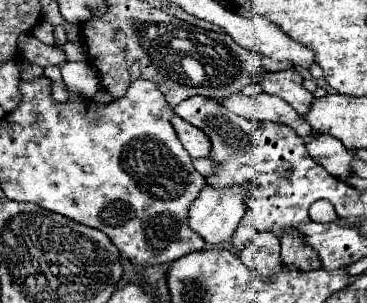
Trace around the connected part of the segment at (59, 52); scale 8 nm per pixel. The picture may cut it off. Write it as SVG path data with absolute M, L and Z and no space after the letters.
M23 33L19 37L19 53L25 57L29 63L35 63L39 67L49 67L49 65L63 65L67 61L67 55L63 49L49 47L41 43L35 35Z

